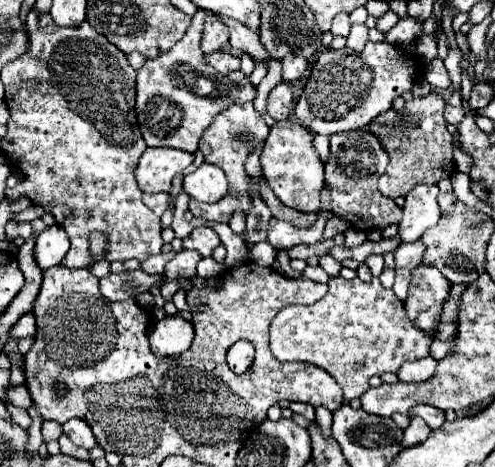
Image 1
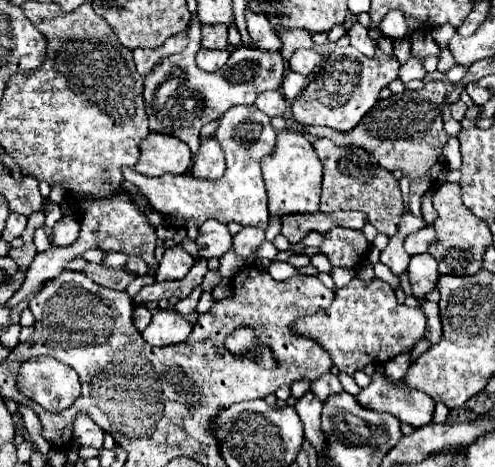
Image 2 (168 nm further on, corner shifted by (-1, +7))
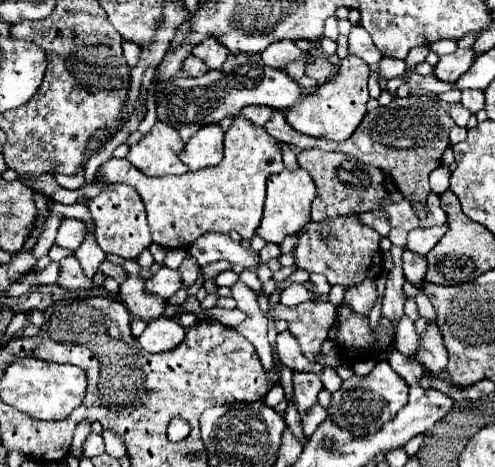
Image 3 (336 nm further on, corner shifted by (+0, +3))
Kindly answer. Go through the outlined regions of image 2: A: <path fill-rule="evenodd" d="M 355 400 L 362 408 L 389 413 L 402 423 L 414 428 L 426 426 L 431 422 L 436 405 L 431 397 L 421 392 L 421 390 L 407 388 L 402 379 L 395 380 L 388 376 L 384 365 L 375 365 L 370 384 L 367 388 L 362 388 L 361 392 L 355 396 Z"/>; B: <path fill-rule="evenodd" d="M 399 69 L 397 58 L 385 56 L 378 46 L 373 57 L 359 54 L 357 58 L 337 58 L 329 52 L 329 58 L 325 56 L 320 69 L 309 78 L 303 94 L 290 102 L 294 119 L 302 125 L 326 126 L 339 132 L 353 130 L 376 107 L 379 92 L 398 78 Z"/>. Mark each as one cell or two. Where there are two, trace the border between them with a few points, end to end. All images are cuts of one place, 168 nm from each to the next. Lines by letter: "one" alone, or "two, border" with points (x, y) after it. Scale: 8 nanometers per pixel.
A: one
B: one

